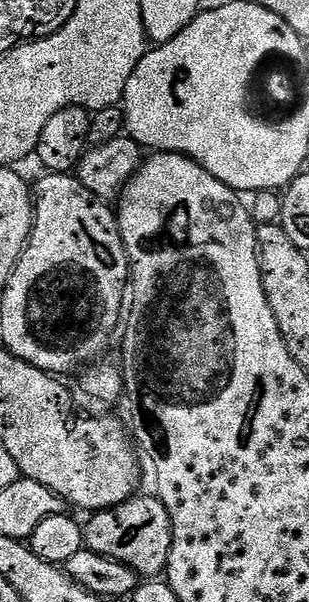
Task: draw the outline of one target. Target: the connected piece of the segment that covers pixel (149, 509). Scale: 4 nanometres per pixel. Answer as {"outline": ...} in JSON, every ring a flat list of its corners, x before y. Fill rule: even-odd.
{"outline":[[135,495,111,509,100,509,84,525,85,548,113,561,124,563,136,571,139,578,158,579,166,572,168,555,172,551,172,519,157,496]]}

